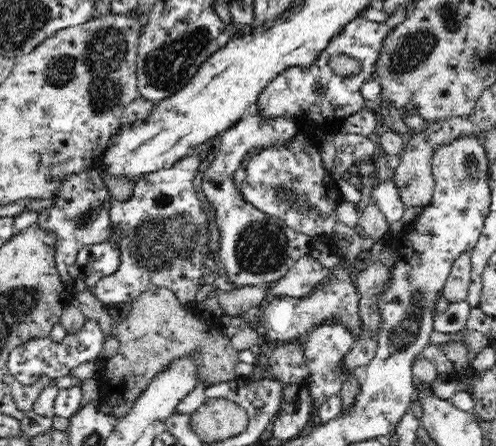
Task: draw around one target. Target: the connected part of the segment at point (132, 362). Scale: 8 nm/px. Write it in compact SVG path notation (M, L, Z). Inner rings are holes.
M156 287L151 290L144 291L143 294L136 297L131 304L131 311L123 319L119 320L115 327L119 345L118 354L103 360L103 365L97 377L101 383L102 399L112 407L112 413L109 416L114 421L119 420L121 416L125 416L133 402L141 395L141 392L149 385L149 382L163 370L167 370L176 359L179 358L197 358L197 383L205 383L205 387L216 383L223 383L232 379L236 379L235 365L238 362L237 350L231 347L231 340L221 335L219 323L213 319L201 319L201 317L193 317L193 313L187 313L185 309L181 309L180 300L177 296L166 287Z

